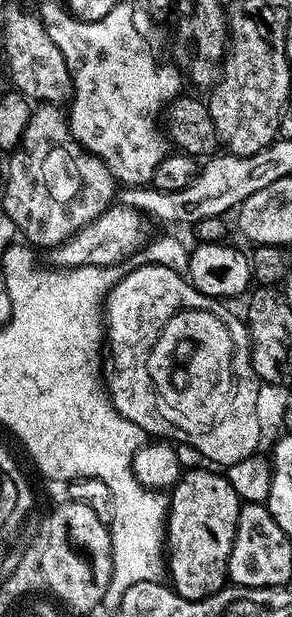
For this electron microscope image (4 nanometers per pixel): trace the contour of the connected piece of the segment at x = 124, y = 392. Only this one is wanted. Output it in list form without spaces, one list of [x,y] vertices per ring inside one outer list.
[[[140,264],[134,270],[126,269],[109,289],[103,307],[103,338],[107,343],[107,357],[103,362],[105,389],[113,406],[124,417],[140,423],[141,402],[151,398],[149,381],[149,350],[155,344],[163,324],[180,310],[215,312],[223,324],[244,331],[247,323],[240,313],[232,314],[220,298],[199,292],[189,283],[185,274],[171,272],[171,268],[156,264]]]

